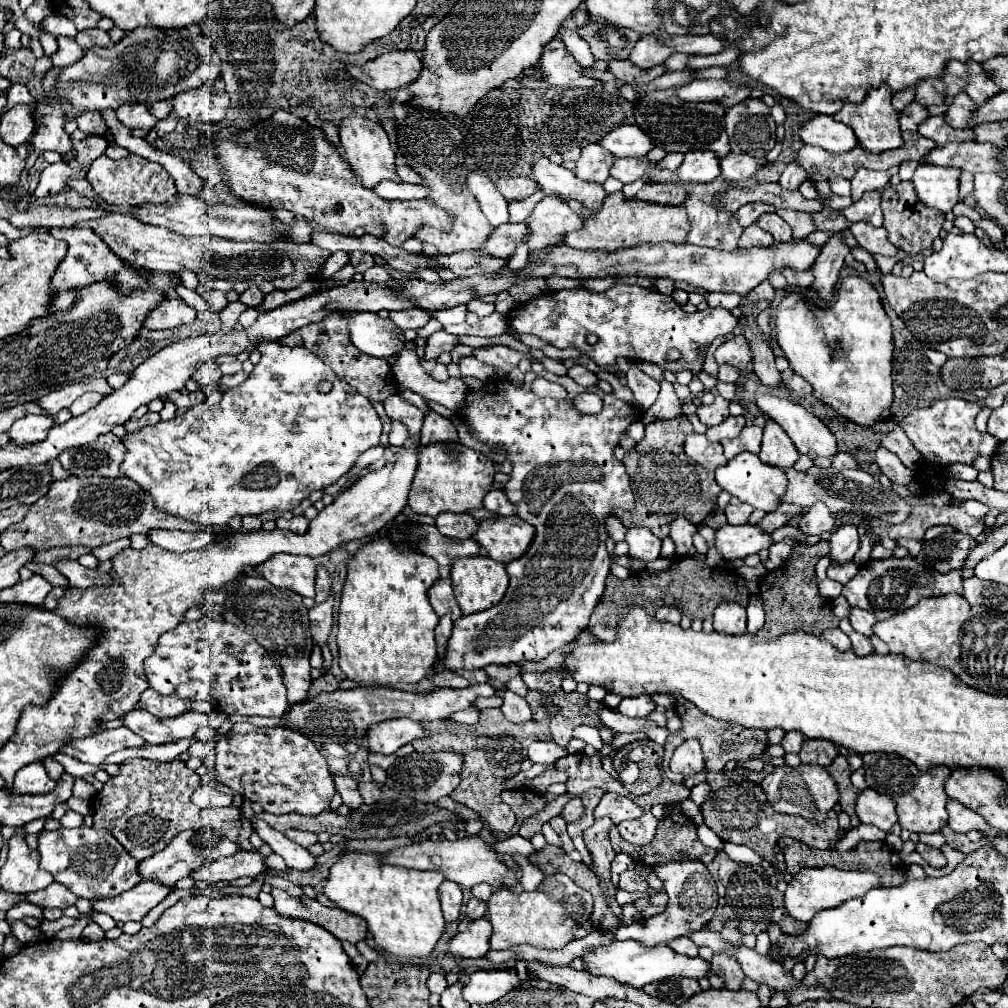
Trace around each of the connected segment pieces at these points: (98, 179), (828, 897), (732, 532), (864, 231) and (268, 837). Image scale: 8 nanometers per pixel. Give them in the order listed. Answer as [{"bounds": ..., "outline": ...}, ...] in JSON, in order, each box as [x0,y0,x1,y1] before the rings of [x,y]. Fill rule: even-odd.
[{"bounds":[86,155,177,207],"outline":[[[101,155],[91,163],[86,179],[97,195],[105,197],[106,203],[115,207],[133,207],[141,203],[171,203],[177,195],[173,177],[161,165],[151,163],[139,155],[127,155],[123,159],[109,159],[107,155]]]},{"bounds":[785,867,881,923],"outline":[[[821,867],[821,869],[801,869],[787,885],[785,891],[785,909],[797,921],[809,923],[813,915],[823,909],[833,909],[849,899],[865,895],[869,889],[881,887],[881,877],[871,871],[841,871],[835,867]]]},{"bounds":[715,523,773,561],"outline":[[[749,523],[725,525],[715,533],[715,547],[727,561],[755,555],[761,549],[769,549],[771,545],[773,545],[771,535],[761,531],[761,527]]]},{"bounds":[849,223,897,257],"outline":[[[853,223],[849,229],[855,235],[855,239],[859,241],[859,245],[863,249],[867,249],[869,253],[881,253],[887,257],[897,257],[897,247],[889,243],[885,227],[877,229],[877,227],[871,227],[867,223]]]},{"bounds":[255,825,317,871],"outline":[[[255,825],[255,831],[273,849],[273,853],[283,857],[283,861],[289,869],[311,871],[313,867],[317,867],[315,857],[305,847],[299,847],[293,841],[289,841],[283,833],[279,833],[267,825]]]}]

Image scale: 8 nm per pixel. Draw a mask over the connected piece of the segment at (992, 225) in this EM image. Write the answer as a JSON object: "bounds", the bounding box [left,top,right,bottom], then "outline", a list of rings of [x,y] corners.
{"bounds":[975,219,1003,243],"outline":[[[979,219],[979,221],[975,221],[975,227],[983,229],[993,243],[1003,241],[1003,231],[1001,231],[1001,227],[993,219]]]}

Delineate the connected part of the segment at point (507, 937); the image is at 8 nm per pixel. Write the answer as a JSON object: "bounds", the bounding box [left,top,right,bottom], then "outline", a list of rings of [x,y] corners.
{"bounds":[487,873,593,949],"outline":[[[555,873],[541,881],[531,893],[515,895],[509,889],[497,889],[489,897],[487,917],[493,925],[491,949],[507,949],[513,945],[533,945],[541,949],[563,949],[577,927],[591,917],[593,897],[575,885],[567,875]]]}

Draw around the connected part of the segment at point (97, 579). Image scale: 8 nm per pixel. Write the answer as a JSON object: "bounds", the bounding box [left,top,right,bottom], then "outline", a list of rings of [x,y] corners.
{"bounds":[53,559,111,587],"outline":[[[59,559],[53,563],[53,567],[57,571],[61,571],[61,575],[65,575],[69,579],[69,587],[91,587],[91,585],[107,585],[111,581],[111,575],[99,575],[95,569],[85,569],[81,567],[77,561],[69,561],[69,559]]]}

